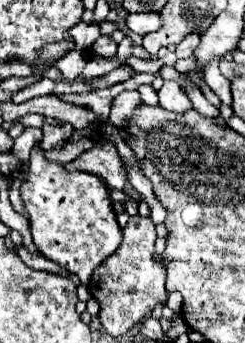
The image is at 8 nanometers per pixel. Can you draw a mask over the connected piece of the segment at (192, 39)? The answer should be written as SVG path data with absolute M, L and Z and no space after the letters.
M195 31L195 33L187 35L187 37L177 45L177 49L175 49L177 59L187 59L187 57L191 57L197 45L199 45L199 33Z

